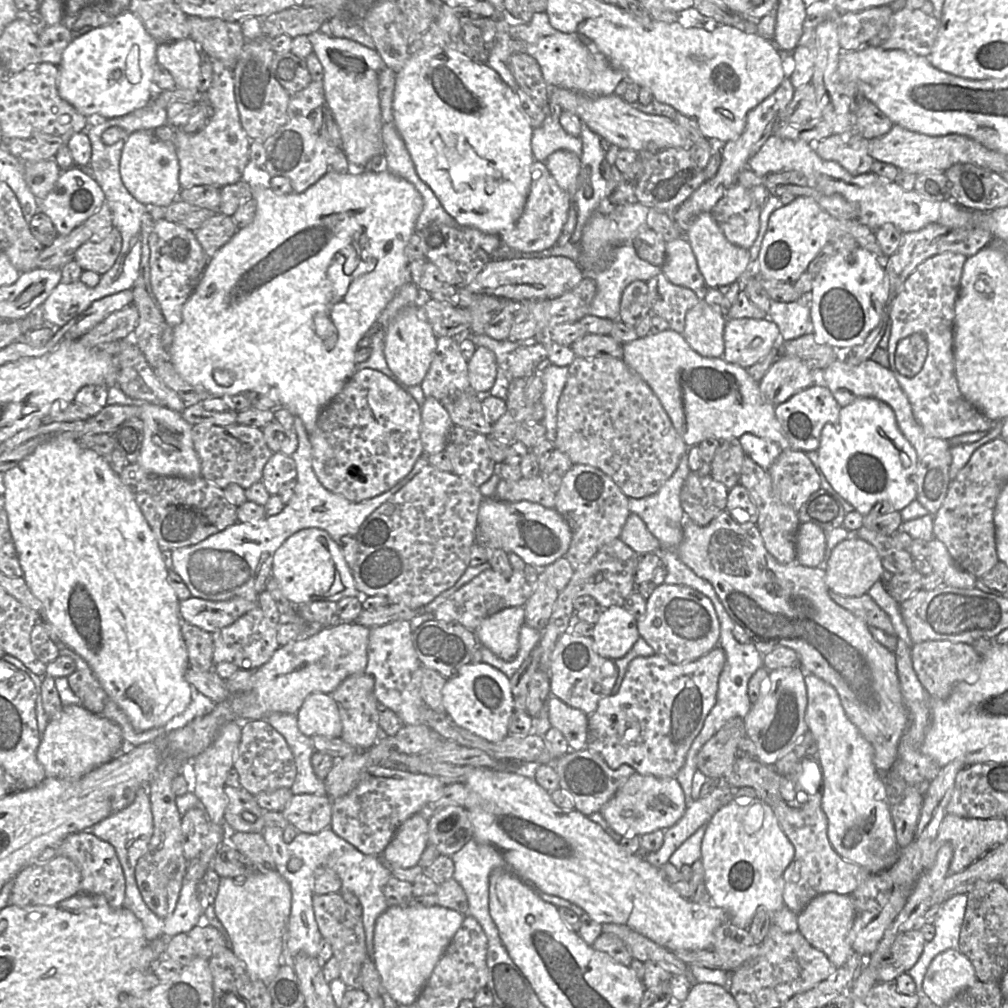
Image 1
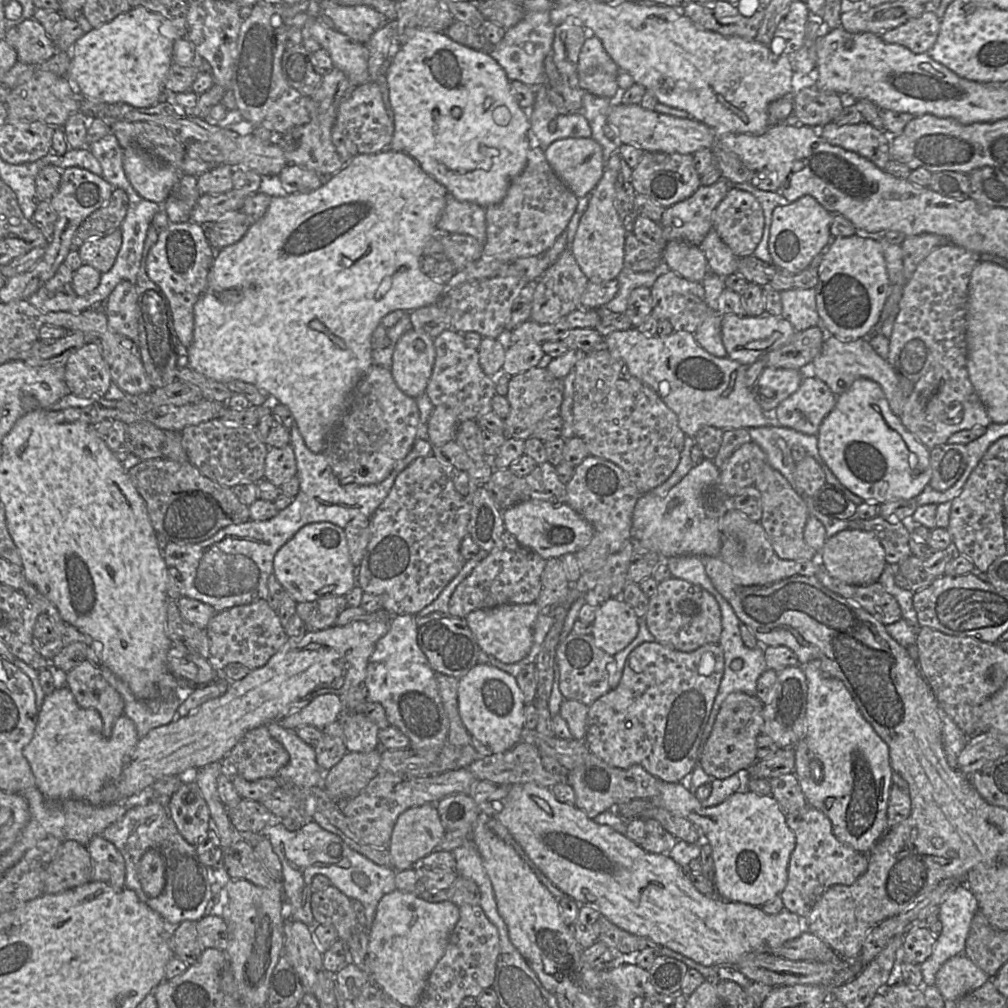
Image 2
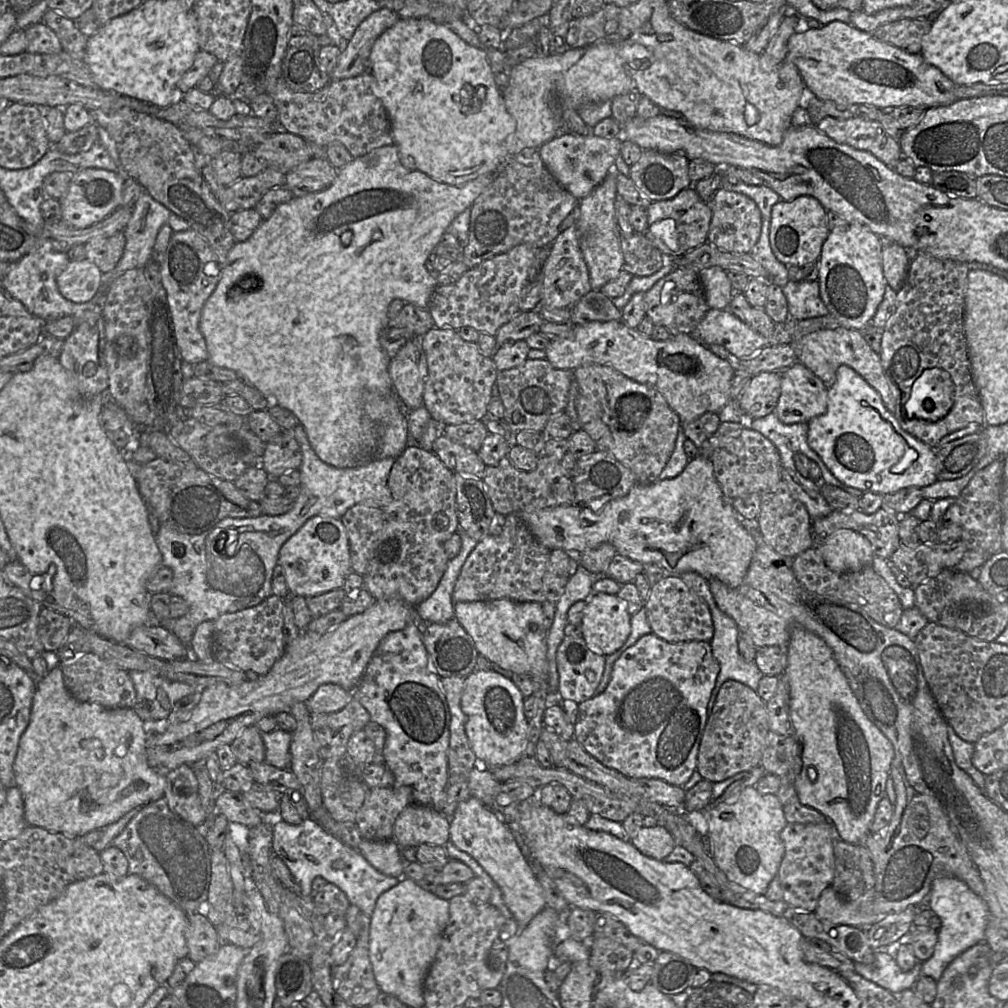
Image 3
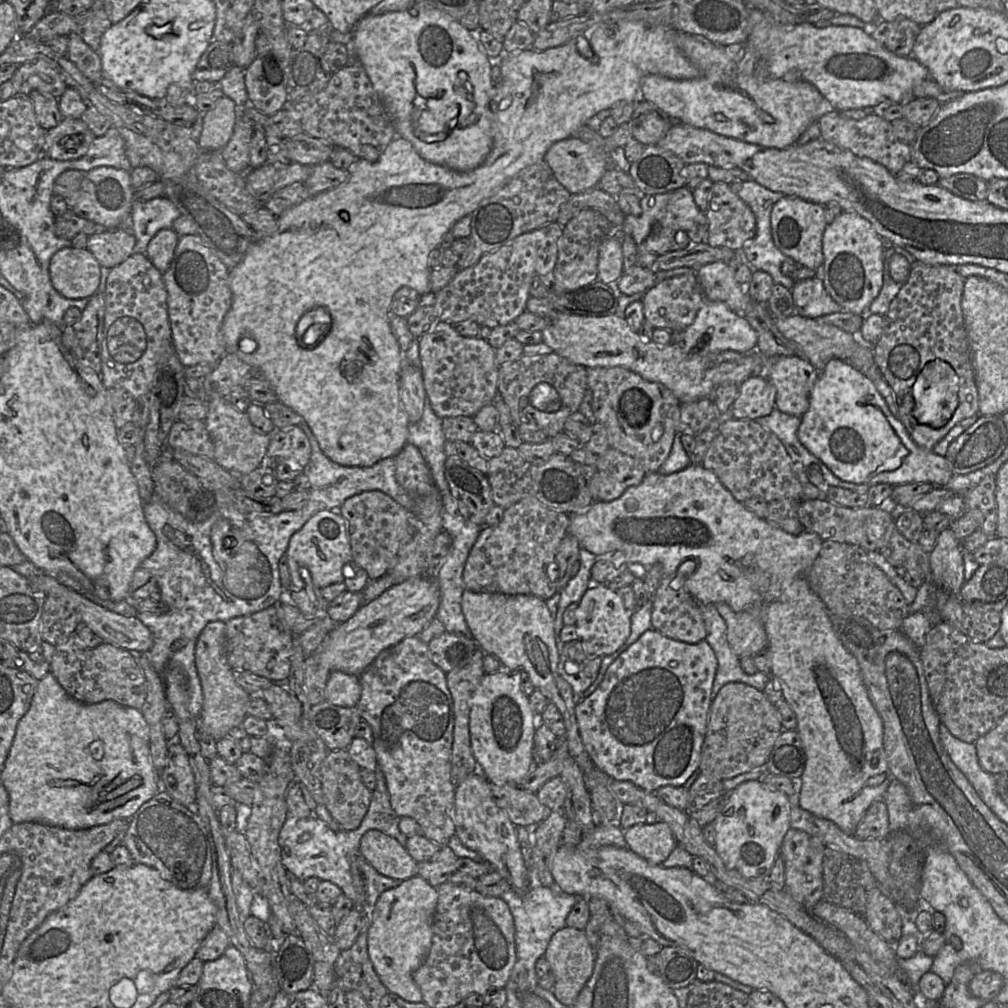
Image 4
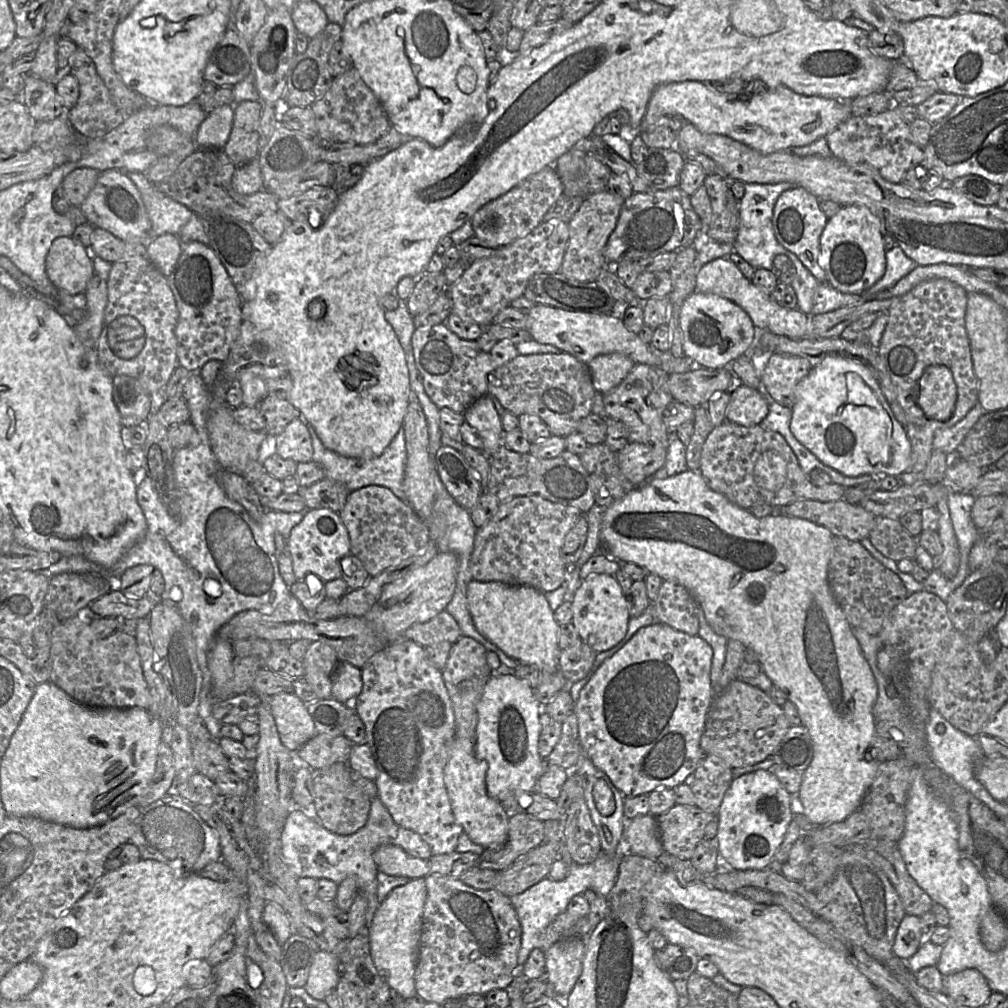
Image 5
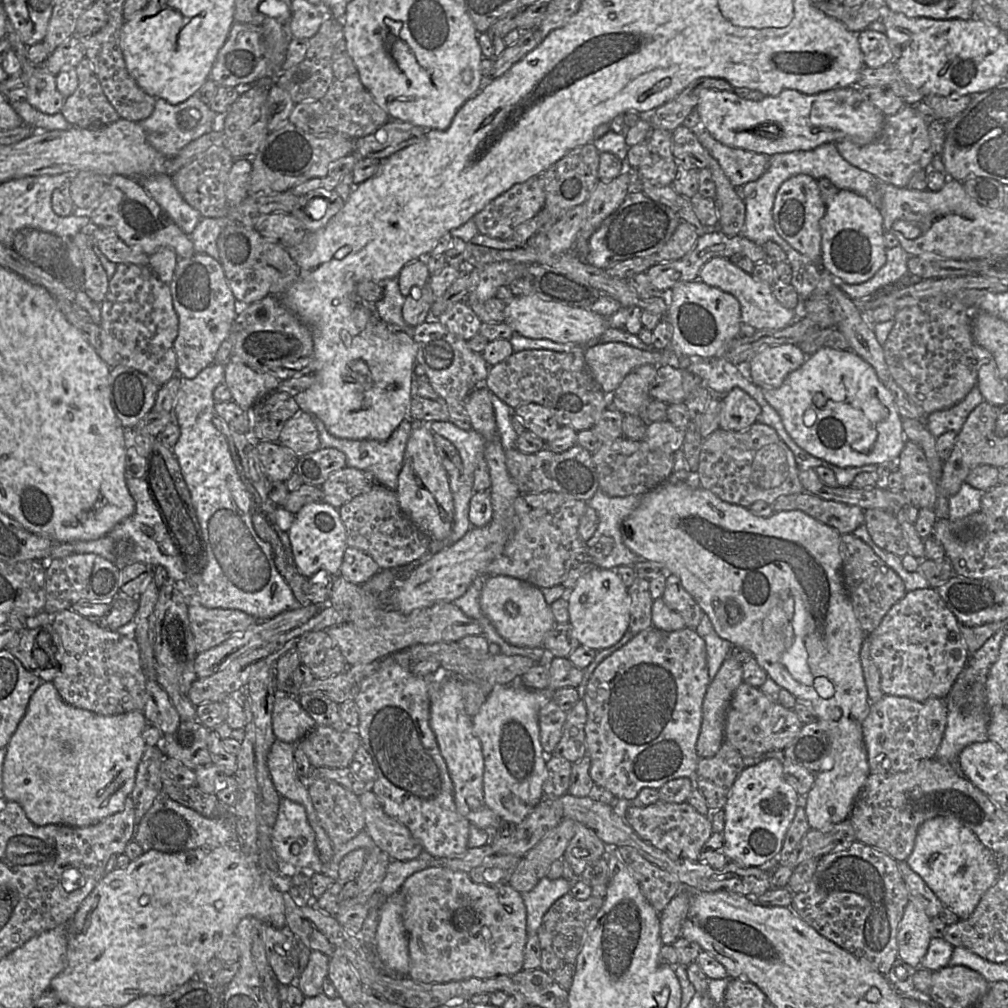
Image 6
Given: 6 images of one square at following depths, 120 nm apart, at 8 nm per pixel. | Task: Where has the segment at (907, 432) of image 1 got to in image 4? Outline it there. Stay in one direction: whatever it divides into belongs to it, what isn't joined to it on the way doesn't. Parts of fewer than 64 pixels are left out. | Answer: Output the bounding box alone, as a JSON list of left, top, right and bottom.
[775,314,899,419]

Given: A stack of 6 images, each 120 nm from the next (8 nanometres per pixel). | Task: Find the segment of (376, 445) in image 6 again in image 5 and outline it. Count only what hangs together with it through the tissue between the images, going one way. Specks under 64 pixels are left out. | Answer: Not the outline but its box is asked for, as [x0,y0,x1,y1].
[299,414,407,502]

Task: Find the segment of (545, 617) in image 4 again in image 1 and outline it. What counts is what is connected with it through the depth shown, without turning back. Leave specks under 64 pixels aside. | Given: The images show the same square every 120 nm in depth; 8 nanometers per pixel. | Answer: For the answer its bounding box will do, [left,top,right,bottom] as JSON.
[475,606,524,661]

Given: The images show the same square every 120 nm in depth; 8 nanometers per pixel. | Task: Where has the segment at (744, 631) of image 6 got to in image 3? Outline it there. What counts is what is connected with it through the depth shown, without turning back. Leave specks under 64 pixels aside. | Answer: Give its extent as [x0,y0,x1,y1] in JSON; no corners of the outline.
[513,456,894,843]

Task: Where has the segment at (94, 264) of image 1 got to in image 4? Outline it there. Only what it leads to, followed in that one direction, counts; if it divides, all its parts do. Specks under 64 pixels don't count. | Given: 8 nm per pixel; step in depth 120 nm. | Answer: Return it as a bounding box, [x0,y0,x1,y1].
[87,228,136,268]

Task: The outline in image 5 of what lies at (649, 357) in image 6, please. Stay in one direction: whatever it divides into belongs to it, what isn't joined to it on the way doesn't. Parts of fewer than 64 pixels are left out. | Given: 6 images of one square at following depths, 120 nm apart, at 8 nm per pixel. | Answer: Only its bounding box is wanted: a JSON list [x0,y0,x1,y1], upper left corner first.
[587,353,636,395]

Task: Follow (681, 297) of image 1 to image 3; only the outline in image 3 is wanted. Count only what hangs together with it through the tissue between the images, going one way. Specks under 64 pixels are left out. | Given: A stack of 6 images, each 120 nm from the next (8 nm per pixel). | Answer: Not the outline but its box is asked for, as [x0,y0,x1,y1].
[645,267,710,335]

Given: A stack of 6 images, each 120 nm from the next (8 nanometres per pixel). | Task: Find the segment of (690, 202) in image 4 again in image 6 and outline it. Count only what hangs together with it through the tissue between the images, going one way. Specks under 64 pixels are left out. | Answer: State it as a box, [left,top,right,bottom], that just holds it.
[584,188,681,269]

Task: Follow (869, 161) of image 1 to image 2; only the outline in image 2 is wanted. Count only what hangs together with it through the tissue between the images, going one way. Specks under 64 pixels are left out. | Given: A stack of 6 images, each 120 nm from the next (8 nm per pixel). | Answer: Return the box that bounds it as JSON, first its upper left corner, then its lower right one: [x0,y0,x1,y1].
[818,122,891,170]

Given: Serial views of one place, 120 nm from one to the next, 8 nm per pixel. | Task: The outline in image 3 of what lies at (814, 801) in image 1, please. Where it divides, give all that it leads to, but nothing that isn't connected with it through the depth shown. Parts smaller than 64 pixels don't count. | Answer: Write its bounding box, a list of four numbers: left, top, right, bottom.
[777,821,835,912]

